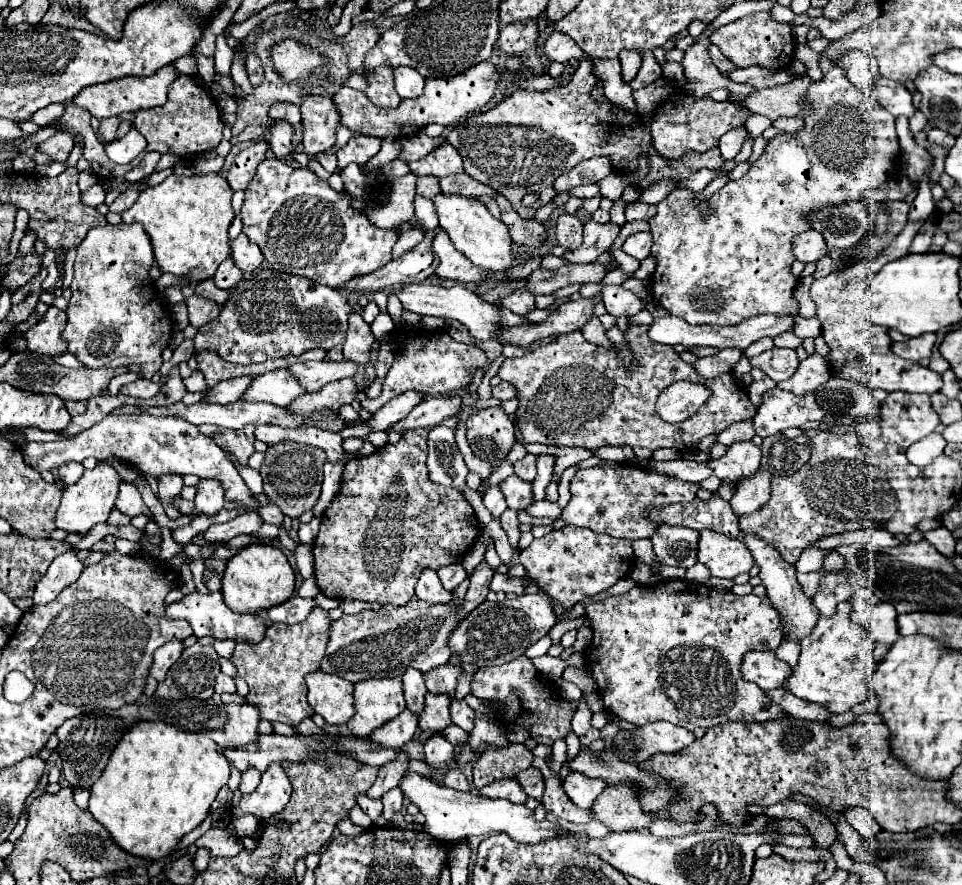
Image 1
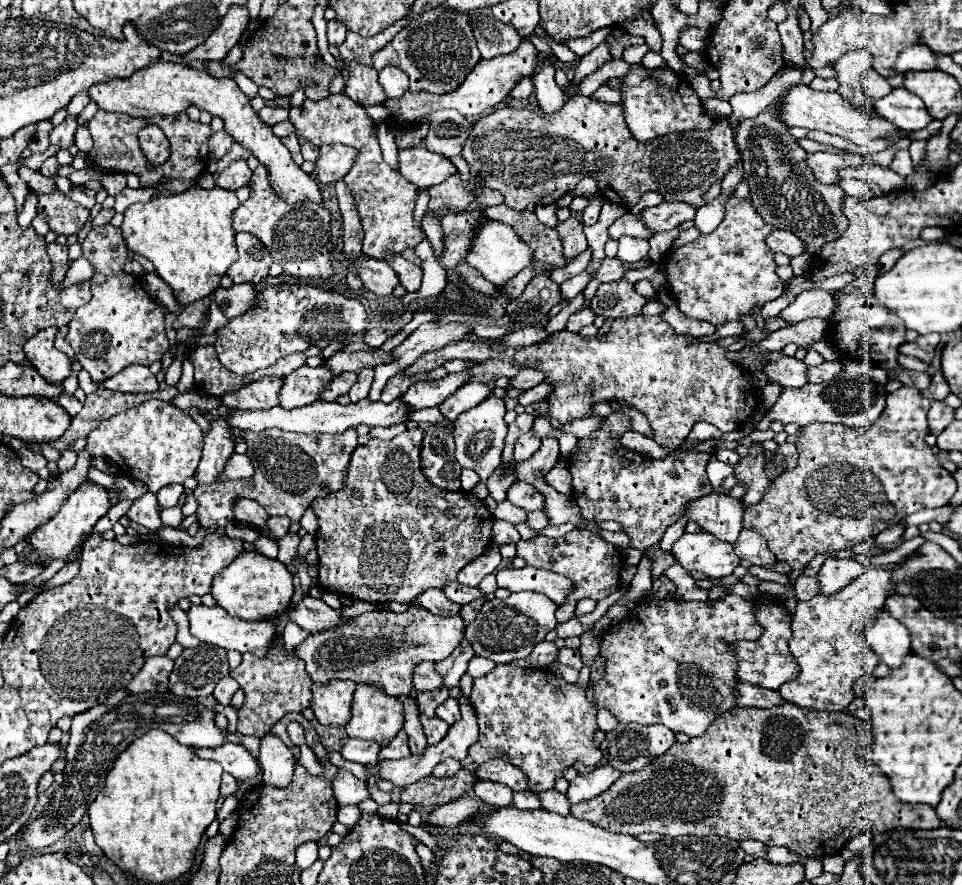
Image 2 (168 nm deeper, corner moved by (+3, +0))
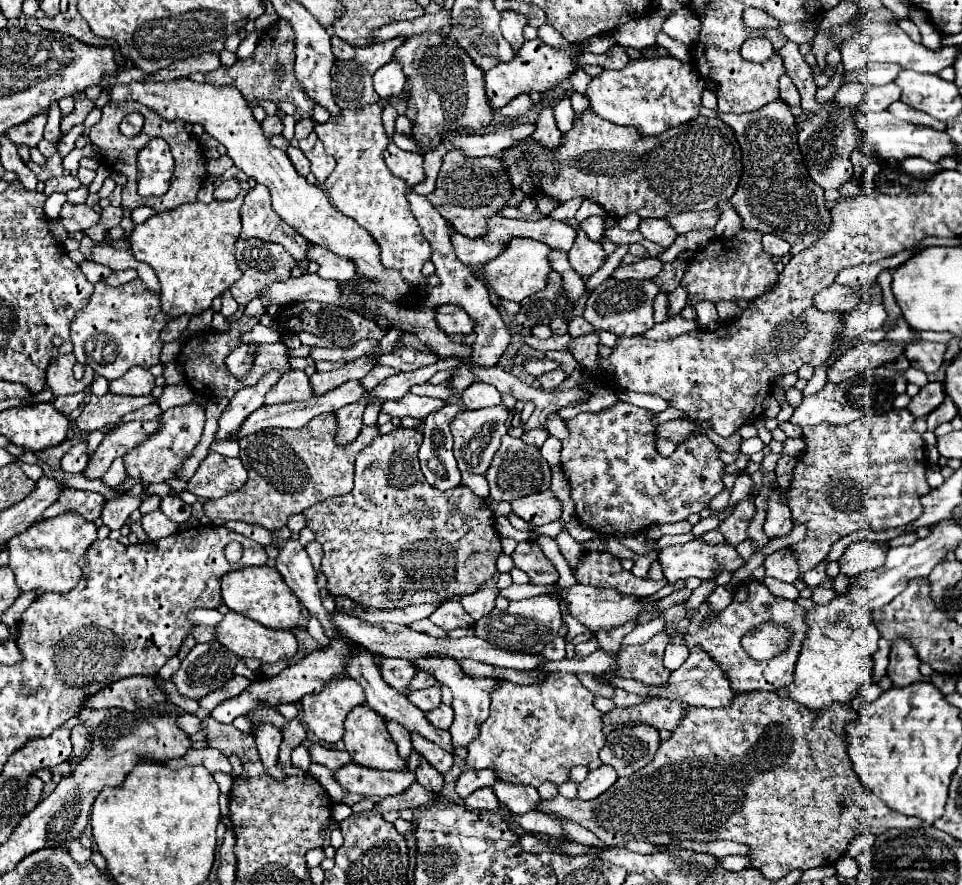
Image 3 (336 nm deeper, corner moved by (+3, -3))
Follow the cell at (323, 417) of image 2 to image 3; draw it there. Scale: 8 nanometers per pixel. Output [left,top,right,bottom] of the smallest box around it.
[382,395,446,419]

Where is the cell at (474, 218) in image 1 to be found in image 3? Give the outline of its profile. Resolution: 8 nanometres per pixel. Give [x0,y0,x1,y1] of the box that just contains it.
[480,237,552,303]

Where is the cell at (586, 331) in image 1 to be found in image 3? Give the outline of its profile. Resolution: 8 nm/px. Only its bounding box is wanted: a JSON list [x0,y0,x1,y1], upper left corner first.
[568,317,594,337]

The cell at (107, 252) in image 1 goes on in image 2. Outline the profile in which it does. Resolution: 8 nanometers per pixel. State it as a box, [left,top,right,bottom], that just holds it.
[66,224,170,382]

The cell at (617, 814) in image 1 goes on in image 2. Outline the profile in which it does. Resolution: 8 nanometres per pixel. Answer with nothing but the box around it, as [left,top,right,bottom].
[570,702,942,858]

